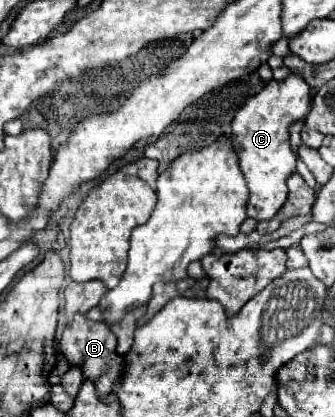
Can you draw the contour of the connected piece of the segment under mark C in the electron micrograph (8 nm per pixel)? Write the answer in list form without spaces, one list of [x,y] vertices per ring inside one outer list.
[[[294,73],[280,83],[270,81],[258,95],[250,97],[232,119],[232,149],[238,155],[240,171],[244,173],[250,191],[246,201],[246,215],[256,221],[272,219],[286,201],[286,179],[296,169],[296,157],[288,141],[288,127],[308,115],[310,93],[312,89],[304,83],[304,79]]]

